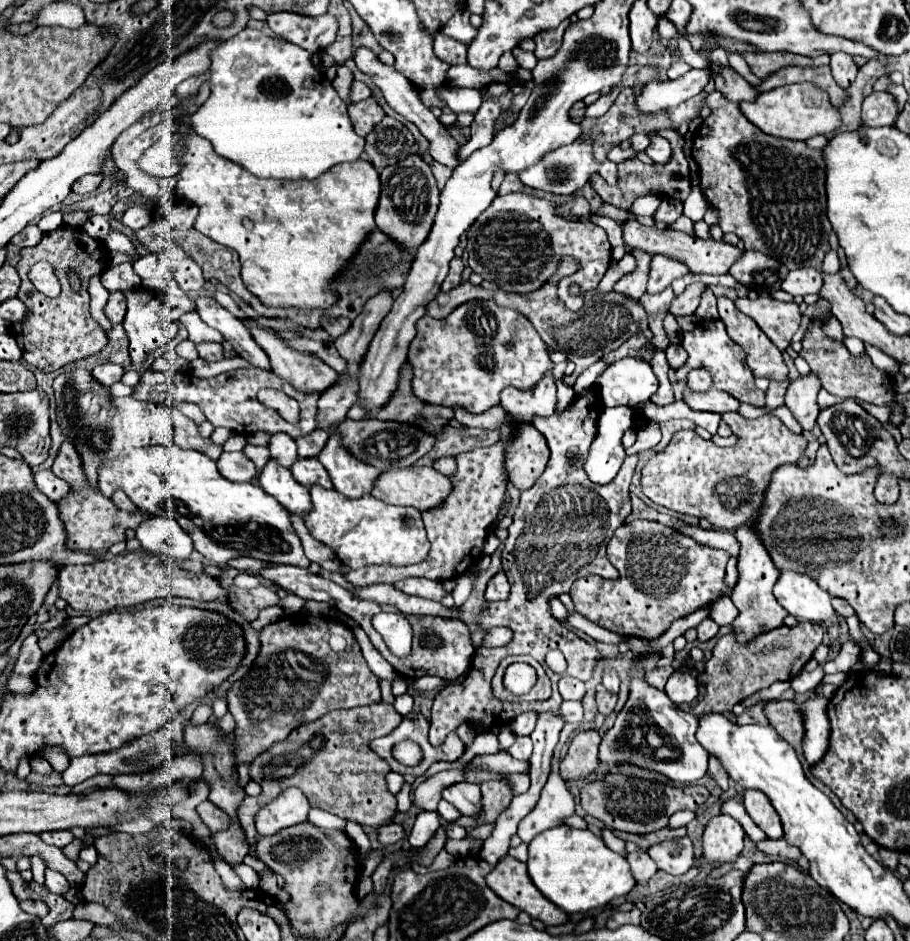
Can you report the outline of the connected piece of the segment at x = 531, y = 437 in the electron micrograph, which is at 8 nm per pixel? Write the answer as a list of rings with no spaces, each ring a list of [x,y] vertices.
[[[522,425],[516,437],[512,439],[508,447],[508,457],[506,457],[506,467],[510,471],[510,482],[507,488],[512,499],[508,516],[513,517],[516,511],[520,491],[530,489],[536,483],[536,479],[544,473],[548,457],[550,457],[550,451],[542,433],[538,433],[532,425]]]

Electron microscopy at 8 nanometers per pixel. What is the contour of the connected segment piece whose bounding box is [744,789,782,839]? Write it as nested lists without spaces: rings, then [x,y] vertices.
[[[746,789],[744,791],[744,807],[748,811],[748,815],[752,817],[752,821],[770,837],[770,839],[778,839],[782,837],[782,823],[778,813],[774,813],[770,799],[762,793],[758,793],[756,789]]]

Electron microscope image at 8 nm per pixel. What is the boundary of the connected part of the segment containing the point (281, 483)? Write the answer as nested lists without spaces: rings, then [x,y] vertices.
[[[270,459],[264,467],[264,471],[260,473],[258,483],[268,495],[274,495],[274,499],[282,507],[286,507],[290,513],[294,513],[298,517],[304,517],[310,513],[310,507],[312,507],[310,493],[306,487],[302,487],[294,481],[290,469],[284,469]]]

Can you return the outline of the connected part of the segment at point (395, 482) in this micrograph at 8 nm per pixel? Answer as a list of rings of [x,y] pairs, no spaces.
[[[406,467],[406,469],[392,469],[388,473],[384,473],[378,481],[376,487],[372,491],[372,495],[388,505],[400,505],[400,507],[414,507],[420,513],[422,511],[430,511],[430,509],[438,509],[444,505],[446,497],[450,495],[452,489],[452,481],[448,477],[444,477],[442,473],[438,473],[432,467]]]

